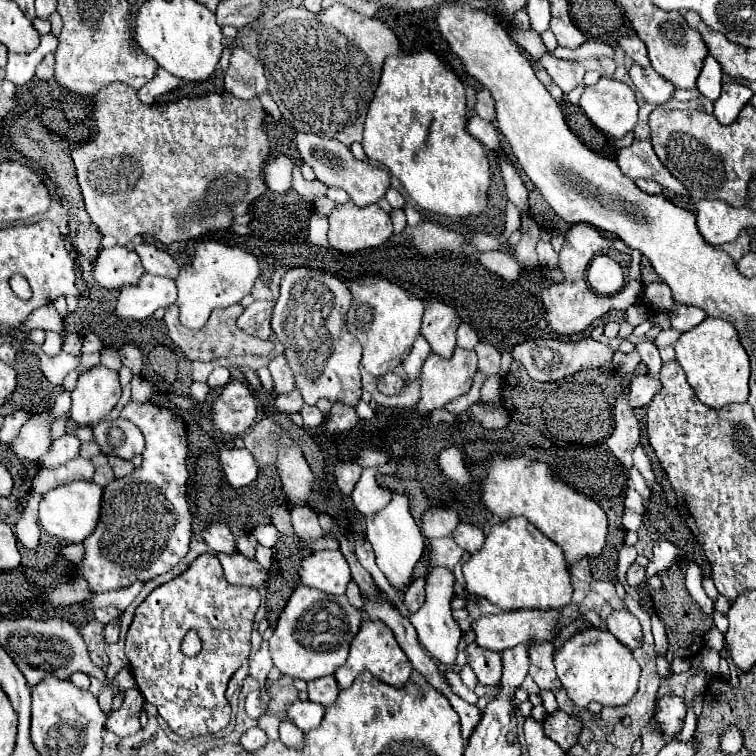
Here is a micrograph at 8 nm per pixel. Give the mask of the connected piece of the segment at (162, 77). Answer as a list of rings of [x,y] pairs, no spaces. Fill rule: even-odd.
[[[162,67],[156,69],[156,75],[152,81],[148,81],[140,91],[138,91],[138,97],[142,103],[154,103],[154,99],[166,91],[174,89],[174,77],[164,71]]]

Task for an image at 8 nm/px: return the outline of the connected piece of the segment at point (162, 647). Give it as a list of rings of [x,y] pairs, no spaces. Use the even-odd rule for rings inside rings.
[[[202,553],[176,579],[156,587],[136,609],[134,621],[126,633],[126,655],[132,663],[132,673],[144,699],[152,703],[166,719],[170,729],[184,737],[216,733],[230,721],[230,703],[224,693],[230,677],[250,655],[250,633],[254,615],[260,605],[260,595],[254,587],[236,587],[224,579],[222,565],[214,553]],[[188,629],[196,629],[202,639],[202,651],[196,657],[186,657],[180,651],[180,641]]]

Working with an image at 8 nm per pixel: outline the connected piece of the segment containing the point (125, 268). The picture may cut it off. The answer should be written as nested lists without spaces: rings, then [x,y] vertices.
[[[120,245],[102,249],[94,265],[94,279],[106,289],[122,289],[126,285],[138,285],[142,275],[144,267],[136,251],[128,251],[126,247]]]

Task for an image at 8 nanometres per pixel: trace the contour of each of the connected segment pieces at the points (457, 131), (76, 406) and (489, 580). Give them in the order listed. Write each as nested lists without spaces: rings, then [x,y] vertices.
[[[432,51],[386,57],[380,85],[366,115],[362,147],[368,159],[380,161],[400,179],[406,193],[422,211],[464,219],[470,215],[480,215],[488,205],[490,163],[484,145],[466,131],[464,85]]]
[[[96,365],[88,373],[82,373],[76,389],[72,391],[70,419],[78,425],[96,425],[102,421],[120,399],[118,373]]]
[[[514,517],[492,527],[484,547],[464,563],[466,593],[486,597],[508,609],[562,609],[572,601],[572,579],[562,549],[542,535],[528,519]]]

